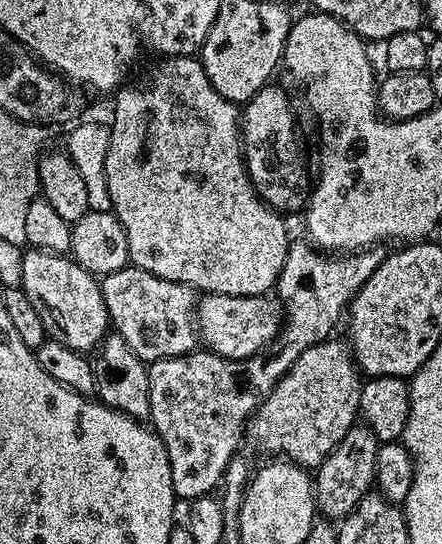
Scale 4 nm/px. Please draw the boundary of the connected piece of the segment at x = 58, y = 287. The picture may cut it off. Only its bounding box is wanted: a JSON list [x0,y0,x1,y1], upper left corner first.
[22,249,111,352]

